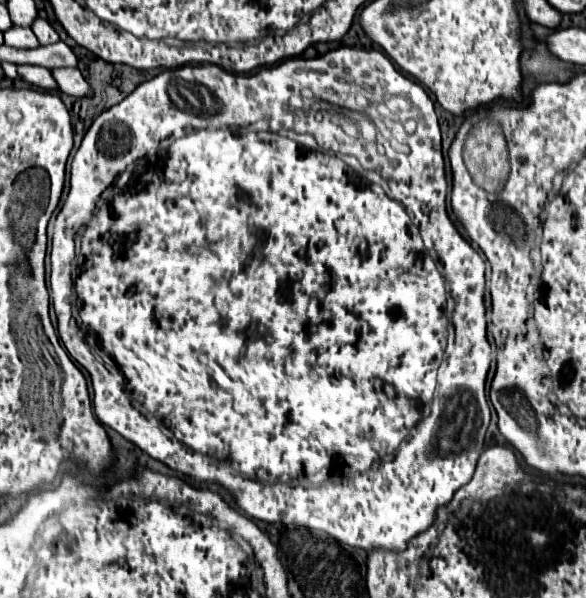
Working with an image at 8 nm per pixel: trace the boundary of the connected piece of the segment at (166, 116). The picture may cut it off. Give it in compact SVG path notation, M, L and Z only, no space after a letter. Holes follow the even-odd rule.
M341 46L330 52L317 56L314 59L307 59L303 57L289 58L283 60L275 66L267 66L260 68L254 74L234 74L234 72L226 72L222 68L216 68L214 64L202 64L202 66L182 66L182 68L174 68L174 70L164 70L162 74L158 74L156 78L140 84L128 98L124 98L120 104L112 106L108 112L102 112L90 126L90 130L86 132L74 160L72 160L72 170L70 170L70 191L67 198L61 205L60 212L52 219L52 222L47 227L47 236L49 242L52 244L52 276L50 276L50 284L52 284L52 304L58 316L58 334L60 342L63 343L65 350L68 350L70 360L77 361L82 365L90 374L92 380L92 388L94 390L94 410L96 416L102 424L114 428L118 434L122 434L126 440L134 442L138 448L142 448L146 454L150 454L152 458L164 462L166 466L170 466L172 470L190 476L198 482L206 482L206 484L220 484L222 488L226 488L234 498L236 504L240 506L240 510L244 514L248 514L250 518L256 520L264 520L264 522L280 522L280 524L298 524L298 526L306 526L312 530L322 530L330 536L334 536L338 542L350 544L350 546L358 546L362 550L372 550L372 548L386 548L386 550L404 550L408 540L424 530L428 530L434 524L436 518L436 508L444 506L452 500L454 492L464 486L466 482L470 482L476 462L480 458L480 452L484 448L484 434L486 428L490 424L490 405L486 394L486 374L490 368L490 344L486 340L486 308L484 308L484 260L482 256L460 236L458 228L454 226L454 222L450 220L447 210L447 197L448 197L448 180L446 178L446 168L444 168L444 158L442 154L442 137L439 126L438 116L434 112L434 104L428 98L428 94L422 90L422 86L410 78L406 78L404 74L400 74L394 64L386 58L386 54L378 52L378 50L358 50L348 46ZM326 86L336 92L346 92L346 88L354 88L354 108L352 110L352 100L320 100L314 94L322 94L326 90ZM335 109L342 109L342 111L334 111L337 115L326 115L326 118L318 118L319 112L333 111ZM307 112L311 113L309 121L309 114L305 116L304 121L296 121L295 113ZM326 120L325 124L330 127L322 127L322 121ZM110 184L110 198L108 198L108 210L104 212L94 212L96 202L100 198L102 192L108 188ZM80 243L80 251L76 251L76 245ZM80 254L82 264L80 267L73 268L72 262L76 255ZM444 294L454 298L456 308L454 308L454 318L446 318L444 314ZM102 358L110 358L116 368L108 370ZM438 440L446 440L446 448L454 448L454 452L430 452L430 444L438 444Z

